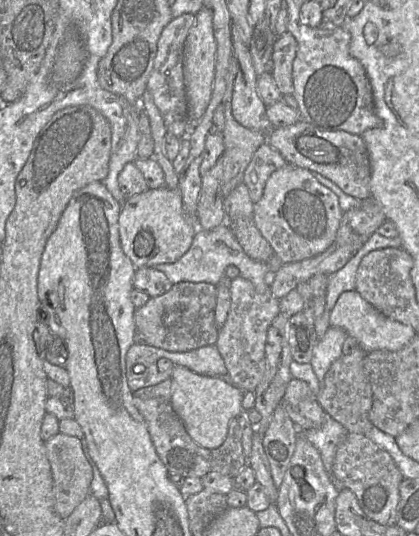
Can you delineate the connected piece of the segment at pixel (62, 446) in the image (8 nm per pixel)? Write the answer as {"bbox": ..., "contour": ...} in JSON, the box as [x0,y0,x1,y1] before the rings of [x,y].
{"bbox":[45,432,93,520],"contour":[[[59,432],[45,441],[45,447],[53,476],[55,510],[65,520],[91,493],[93,469],[83,452],[81,440],[76,436]]]}

